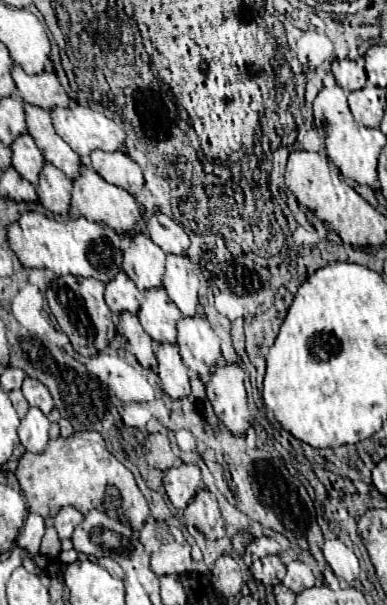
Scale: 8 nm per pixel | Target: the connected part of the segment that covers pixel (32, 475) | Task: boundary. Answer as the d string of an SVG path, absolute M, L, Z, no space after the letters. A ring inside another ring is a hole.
M76 431L70 437L50 439L44 453L26 451L16 467L16 477L28 501L28 509L32 513L40 513L42 517L54 517L66 505L72 505L86 515L90 509L102 506L102 493L106 485L118 487L124 515L132 529L138 531L148 517L148 503L140 493L132 471L106 449L106 443L98 431Z

